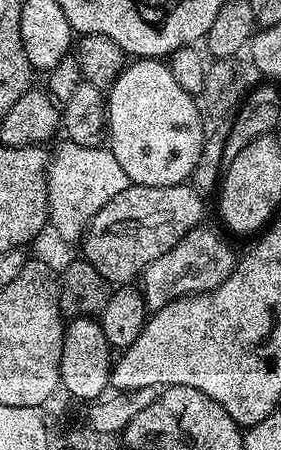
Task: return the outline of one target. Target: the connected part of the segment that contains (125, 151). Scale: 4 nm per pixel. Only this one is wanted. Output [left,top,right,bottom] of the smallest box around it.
[108,59,202,187]

